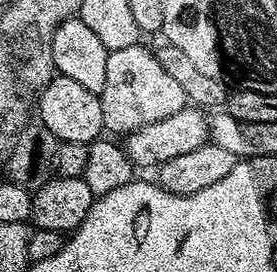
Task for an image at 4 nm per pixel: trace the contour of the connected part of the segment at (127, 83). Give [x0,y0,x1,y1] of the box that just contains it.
[100,43,187,133]

